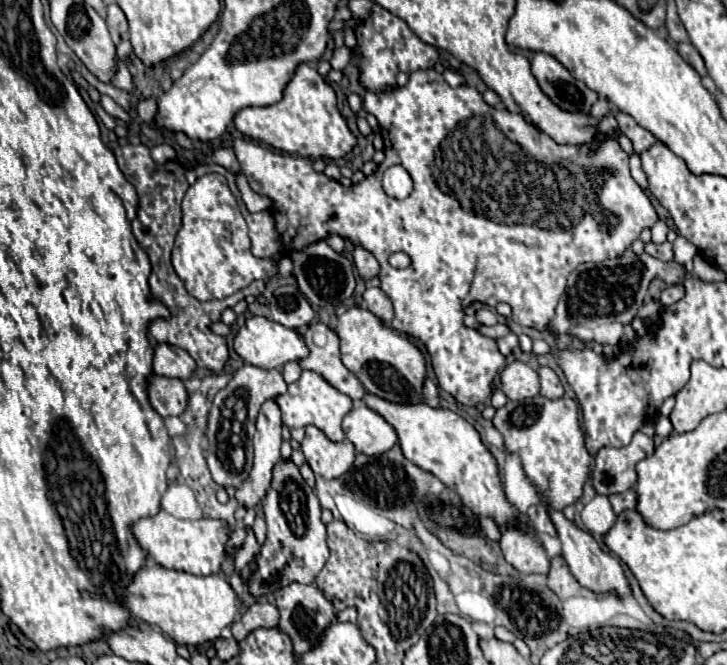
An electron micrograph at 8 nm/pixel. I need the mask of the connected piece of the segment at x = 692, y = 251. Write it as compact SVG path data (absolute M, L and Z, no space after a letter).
M677 235L675 243L673 243L673 251L675 251L675 261L681 265L689 265L693 261L693 257L699 255L699 249L695 249L695 245L691 245L691 241L687 241L681 235Z

